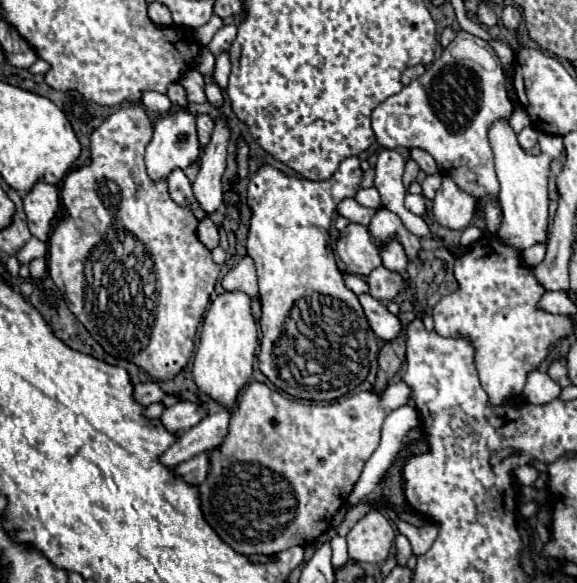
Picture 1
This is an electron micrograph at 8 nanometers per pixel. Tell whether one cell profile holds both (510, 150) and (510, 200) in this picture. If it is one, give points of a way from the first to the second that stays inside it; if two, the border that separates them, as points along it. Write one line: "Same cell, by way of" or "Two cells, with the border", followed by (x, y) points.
Same cell, by way of (509, 175)

